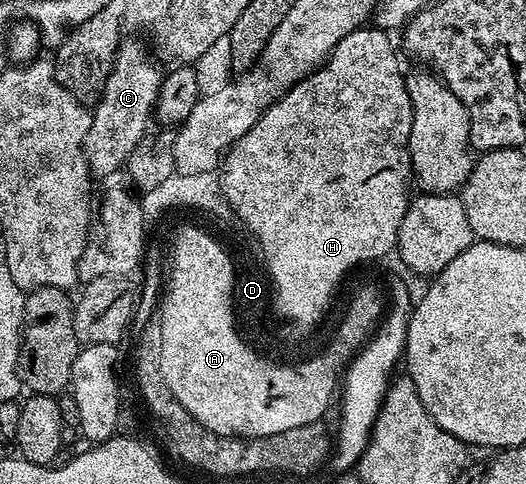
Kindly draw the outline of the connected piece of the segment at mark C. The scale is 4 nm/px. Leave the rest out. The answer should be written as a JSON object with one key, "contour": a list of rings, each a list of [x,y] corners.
{"contour":[[[130,40],[124,41],[122,45],[120,45],[118,53],[115,54],[115,63],[111,66],[111,74],[107,78],[107,82],[103,85],[103,89],[98,95],[97,101],[94,103],[94,105],[96,104],[96,106],[93,106],[89,132],[86,133],[85,144],[83,145],[83,150],[86,152],[87,163],[91,169],[92,175],[106,176],[116,173],[116,171],[118,171],[120,167],[122,167],[124,163],[126,163],[127,157],[130,156],[133,152],[133,148],[137,148],[137,144],[140,142],[140,140],[142,140],[142,138],[146,138],[149,133],[149,127],[147,127],[147,125],[150,124],[151,118],[153,122],[155,106],[157,105],[157,103],[159,103],[159,90],[163,86],[165,74],[164,71],[161,72],[158,70],[158,68],[160,69],[160,67],[157,65],[156,59],[149,53],[149,50],[148,54],[149,55],[147,55],[146,48],[143,47],[141,43],[130,42]]]}

